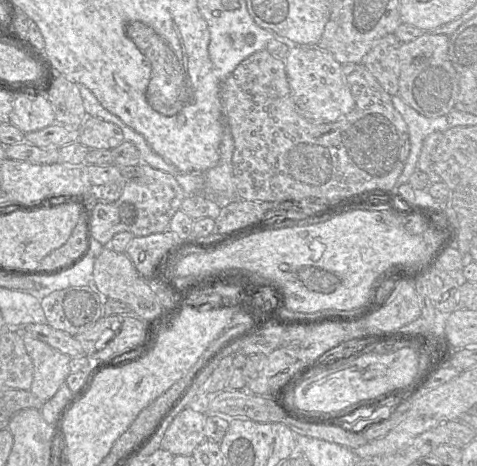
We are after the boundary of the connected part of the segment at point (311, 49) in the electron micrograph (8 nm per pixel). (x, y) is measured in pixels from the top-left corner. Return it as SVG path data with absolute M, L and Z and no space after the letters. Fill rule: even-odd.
M297 46L289 50L284 61L293 99L305 117L335 122L353 110L355 100L343 74L343 65L330 52L318 46Z

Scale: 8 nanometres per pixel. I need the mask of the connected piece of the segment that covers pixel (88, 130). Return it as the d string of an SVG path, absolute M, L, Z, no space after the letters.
M87 116L80 127L79 142L89 149L112 150L124 140L119 126L97 117Z

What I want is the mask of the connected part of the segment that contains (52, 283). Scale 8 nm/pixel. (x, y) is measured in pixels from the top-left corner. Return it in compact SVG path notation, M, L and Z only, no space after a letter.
M93 239L89 254L75 267L56 276L41 276L41 293L68 287L91 285L94 262L103 249L103 245Z

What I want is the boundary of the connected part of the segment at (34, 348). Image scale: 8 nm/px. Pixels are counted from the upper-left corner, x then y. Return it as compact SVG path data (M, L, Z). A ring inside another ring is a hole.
M22 334L22 338L34 368L30 391L42 401L47 401L56 394L70 374L71 357L31 334Z

